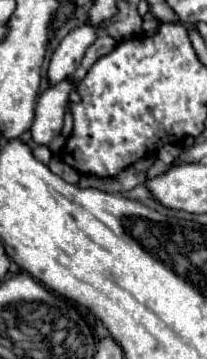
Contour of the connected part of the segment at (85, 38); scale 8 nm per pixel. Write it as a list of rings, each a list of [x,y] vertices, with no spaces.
[[[84,23],[76,29],[72,29],[58,45],[58,49],[52,55],[50,67],[48,67],[48,79],[50,83],[60,83],[64,81],[70,73],[76,71],[78,63],[82,61],[86,49],[96,41],[98,27]]]

